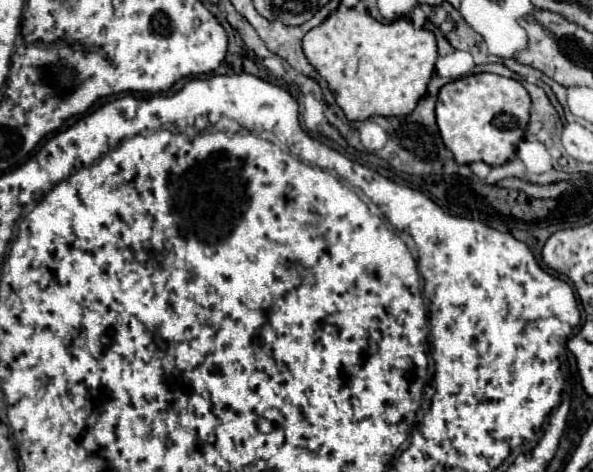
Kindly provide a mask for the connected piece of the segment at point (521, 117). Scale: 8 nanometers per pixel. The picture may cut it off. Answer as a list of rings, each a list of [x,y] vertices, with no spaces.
[[[492,73],[462,77],[440,89],[436,119],[442,141],[458,163],[484,161],[488,165],[504,165],[524,137],[530,119],[530,95],[516,79]]]

